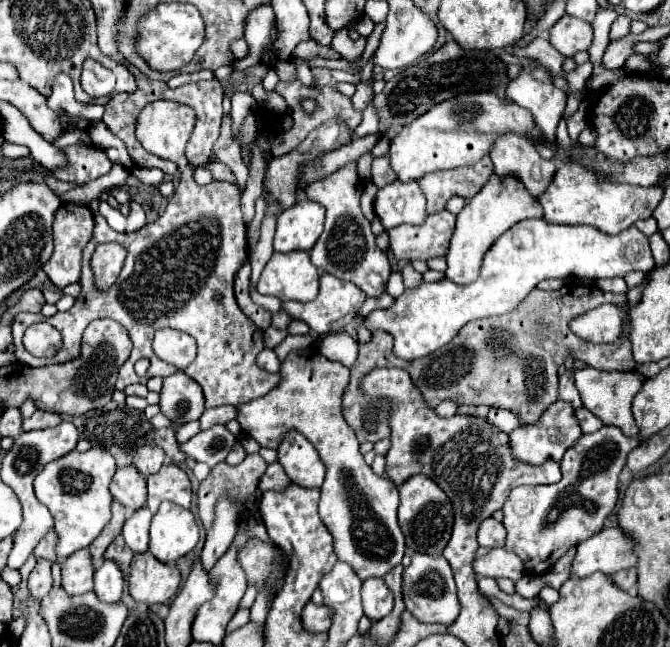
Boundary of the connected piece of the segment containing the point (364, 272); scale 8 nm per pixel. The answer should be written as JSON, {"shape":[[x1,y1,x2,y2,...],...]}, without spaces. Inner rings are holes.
{"shape":[[356,164,344,166,336,174,316,180,306,188,306,198,322,204,326,208,326,226,314,248,310,250,312,264,320,272,330,272,332,276,354,282,368,296,380,296,386,292,386,282,390,278,388,256,376,246,376,236,370,230,370,222,360,210,360,194,364,190,362,180,356,174]]}

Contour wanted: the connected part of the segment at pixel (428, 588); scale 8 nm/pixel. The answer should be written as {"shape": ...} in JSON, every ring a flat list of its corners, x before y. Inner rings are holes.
{"shape":[[414,554,412,564,404,570,404,586,402,586,402,600,408,612,414,614,420,622,432,624,450,624,458,618,460,602,456,598,456,584,452,578,452,570,446,558,432,558,426,554]]}

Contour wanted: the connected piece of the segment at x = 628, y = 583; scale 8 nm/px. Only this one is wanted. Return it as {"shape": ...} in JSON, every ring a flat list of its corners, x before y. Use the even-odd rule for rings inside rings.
{"shape":[[630,568,630,570,620,570,614,574,614,582,622,588,622,590,630,590,634,584,636,584,636,568]]}

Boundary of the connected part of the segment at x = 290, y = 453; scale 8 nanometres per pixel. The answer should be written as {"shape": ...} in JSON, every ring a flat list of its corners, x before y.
{"shape":[[298,432,286,434,278,448,278,462,284,466,288,478,304,488,320,488,324,482,324,464,318,452]]}

